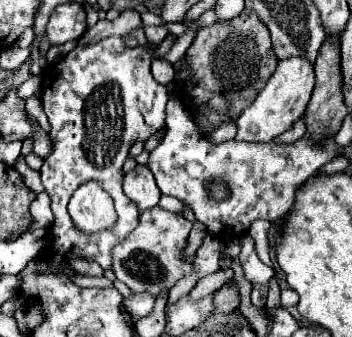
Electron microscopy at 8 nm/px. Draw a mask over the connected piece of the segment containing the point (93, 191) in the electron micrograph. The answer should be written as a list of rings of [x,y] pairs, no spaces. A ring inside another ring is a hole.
[[[96,182],[82,184],[74,192],[68,204],[68,212],[76,230],[80,230],[86,236],[108,230],[118,220],[112,198]]]

